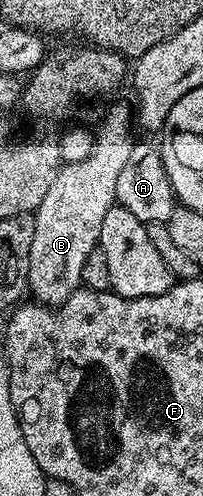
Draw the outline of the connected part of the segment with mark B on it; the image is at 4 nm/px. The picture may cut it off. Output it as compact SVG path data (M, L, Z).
M124 103L114 104L105 113L100 128L95 128L96 140L90 157L86 157L86 161L64 163L54 181L50 181L42 205L34 212L34 237L30 241L28 290L35 302L58 307L81 286L82 265L86 265L86 257L97 250L102 220L116 203L118 173L122 173L122 165L132 161L132 123L134 127L133 108Z

